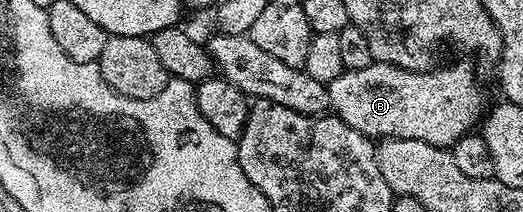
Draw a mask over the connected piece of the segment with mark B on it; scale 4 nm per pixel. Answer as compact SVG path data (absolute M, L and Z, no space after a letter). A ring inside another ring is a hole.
M379 63L349 69L326 86L328 103L331 112L341 121L373 139L418 139L450 147L462 139L464 133L477 128L485 108L484 97L476 86L474 74L464 69L436 72L412 73L397 65Z

